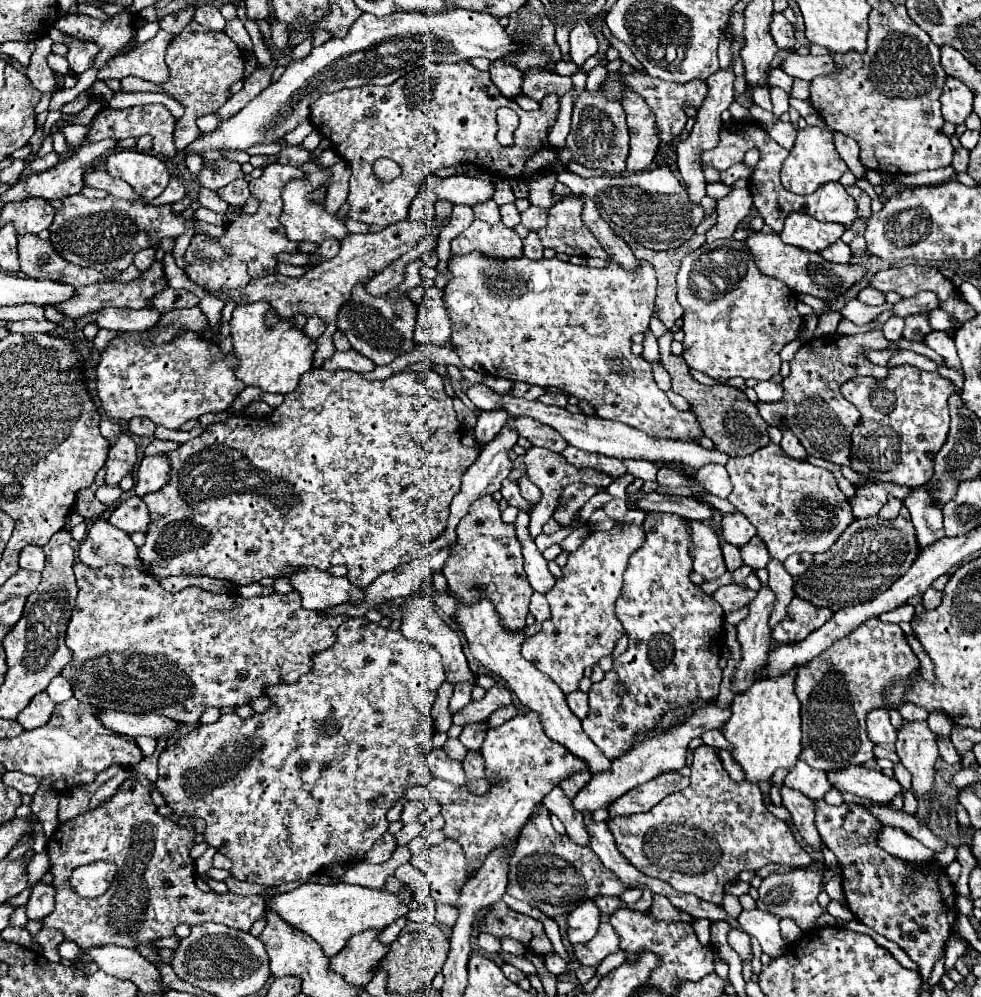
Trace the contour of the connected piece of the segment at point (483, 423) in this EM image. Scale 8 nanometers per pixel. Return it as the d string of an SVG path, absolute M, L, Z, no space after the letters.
M496 408L496 412L482 412L478 416L478 422L476 422L476 428L474 428L476 442L480 442L480 446L488 444L500 432L500 428L504 426L504 422L508 418L510 416L504 412L504 408Z

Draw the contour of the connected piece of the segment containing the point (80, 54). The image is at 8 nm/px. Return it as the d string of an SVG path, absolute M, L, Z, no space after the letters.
M52 28L50 34L48 34L54 42L64 42L68 44L68 54L66 54L66 60L72 68L72 72L76 74L82 74L86 72L88 68L92 68L92 60L96 58L96 52L100 52L100 48L96 48L96 44L92 42L80 42L80 40L74 40L70 36L66 36L64 32Z

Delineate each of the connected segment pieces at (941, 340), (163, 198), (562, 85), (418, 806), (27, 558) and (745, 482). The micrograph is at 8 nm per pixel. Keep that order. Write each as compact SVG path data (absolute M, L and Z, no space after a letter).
M932 332L926 336L926 346L930 346L932 350L936 350L948 368L960 368L960 358L956 354L956 346L954 340L946 334L946 332Z
M172 178L172 180L169 181L168 186L166 186L166 190L164 190L158 198L150 201L144 197L140 197L140 201L144 204L159 206L164 204L174 204L174 202L182 200L184 196L186 196L184 186L180 184L178 178Z
M528 68L528 72L524 72L522 94L536 102L540 102L548 94L564 96L568 90L572 90L570 76L558 76L548 72L546 68Z
M406 802L400 820L402 820L404 824L408 824L408 822L416 822L422 810L424 810L424 804L422 804L422 802Z
M28 546L20 552L18 556L18 566L24 570L34 570L34 572L42 572L44 566L44 552L40 546Z
M772 442L750 456L730 458L726 470L734 486L728 500L758 528L758 536L766 542L768 552L780 562L798 552L826 552L854 520L832 472L792 460Z

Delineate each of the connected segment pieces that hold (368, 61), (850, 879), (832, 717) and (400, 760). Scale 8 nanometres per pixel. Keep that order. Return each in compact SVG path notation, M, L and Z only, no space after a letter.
M470 10L436 14L392 12L388 16L360 14L344 38L332 38L326 44L314 48L308 58L292 62L278 82L270 84L244 110L222 122L214 132L202 134L186 148L186 152L200 154L206 148L218 150L222 146L230 150L246 150L252 144L276 142L280 136L286 136L308 118L310 104L324 92L336 92L364 84L388 86L400 76L426 64L470 62L478 56L494 62L524 50L526 48L512 40L490 14Z
M814 800L814 804L816 804L816 828L820 832L820 838L836 854L838 862L842 864L842 886L844 886L844 896L846 896L848 908L860 922L864 922L878 934L886 936L888 940L896 942L920 966L920 976L924 980L928 980L934 962L940 956L944 956L944 942L952 932L954 916L958 914L956 906L954 906L956 892L954 892L954 886L950 884L946 872L938 864L930 862L928 866L914 868L914 872L910 876L910 868L906 866L904 860L894 858L876 846L876 828L880 826L880 820L876 820L862 806L858 806L858 804L830 806L824 800Z
M868 618L848 636L836 640L832 648L802 664L796 676L804 732L800 760L824 772L874 760L874 744L866 734L866 714L874 708L884 708L884 688L896 678L906 678L916 666L920 666L920 660L904 640L900 626L886 624L880 618Z
M350 618L340 624L336 630L336 642L332 648L326 648L318 654L312 654L312 668L308 674L300 676L300 682L294 684L276 684L268 686L266 692L282 692L282 696L274 698L272 706L264 714L252 714L250 718L240 718L234 712L222 714L214 724L198 724L190 734L180 738L176 744L170 744L158 760L158 782L156 788L160 790L166 804L178 816L196 816L206 822L204 842L216 848L220 854L232 860L230 874L244 882L254 882L262 886L280 886L284 882L306 880L314 874L322 874L332 864L356 864L364 858L368 848L388 830L390 822L386 820L386 812L404 798L406 788L410 786L428 786L432 780L432 772L428 768L428 752L432 752L432 706L438 696L438 688L446 680L444 664L436 648L424 642L408 640L400 630L390 630L386 626L374 624L366 618Z

